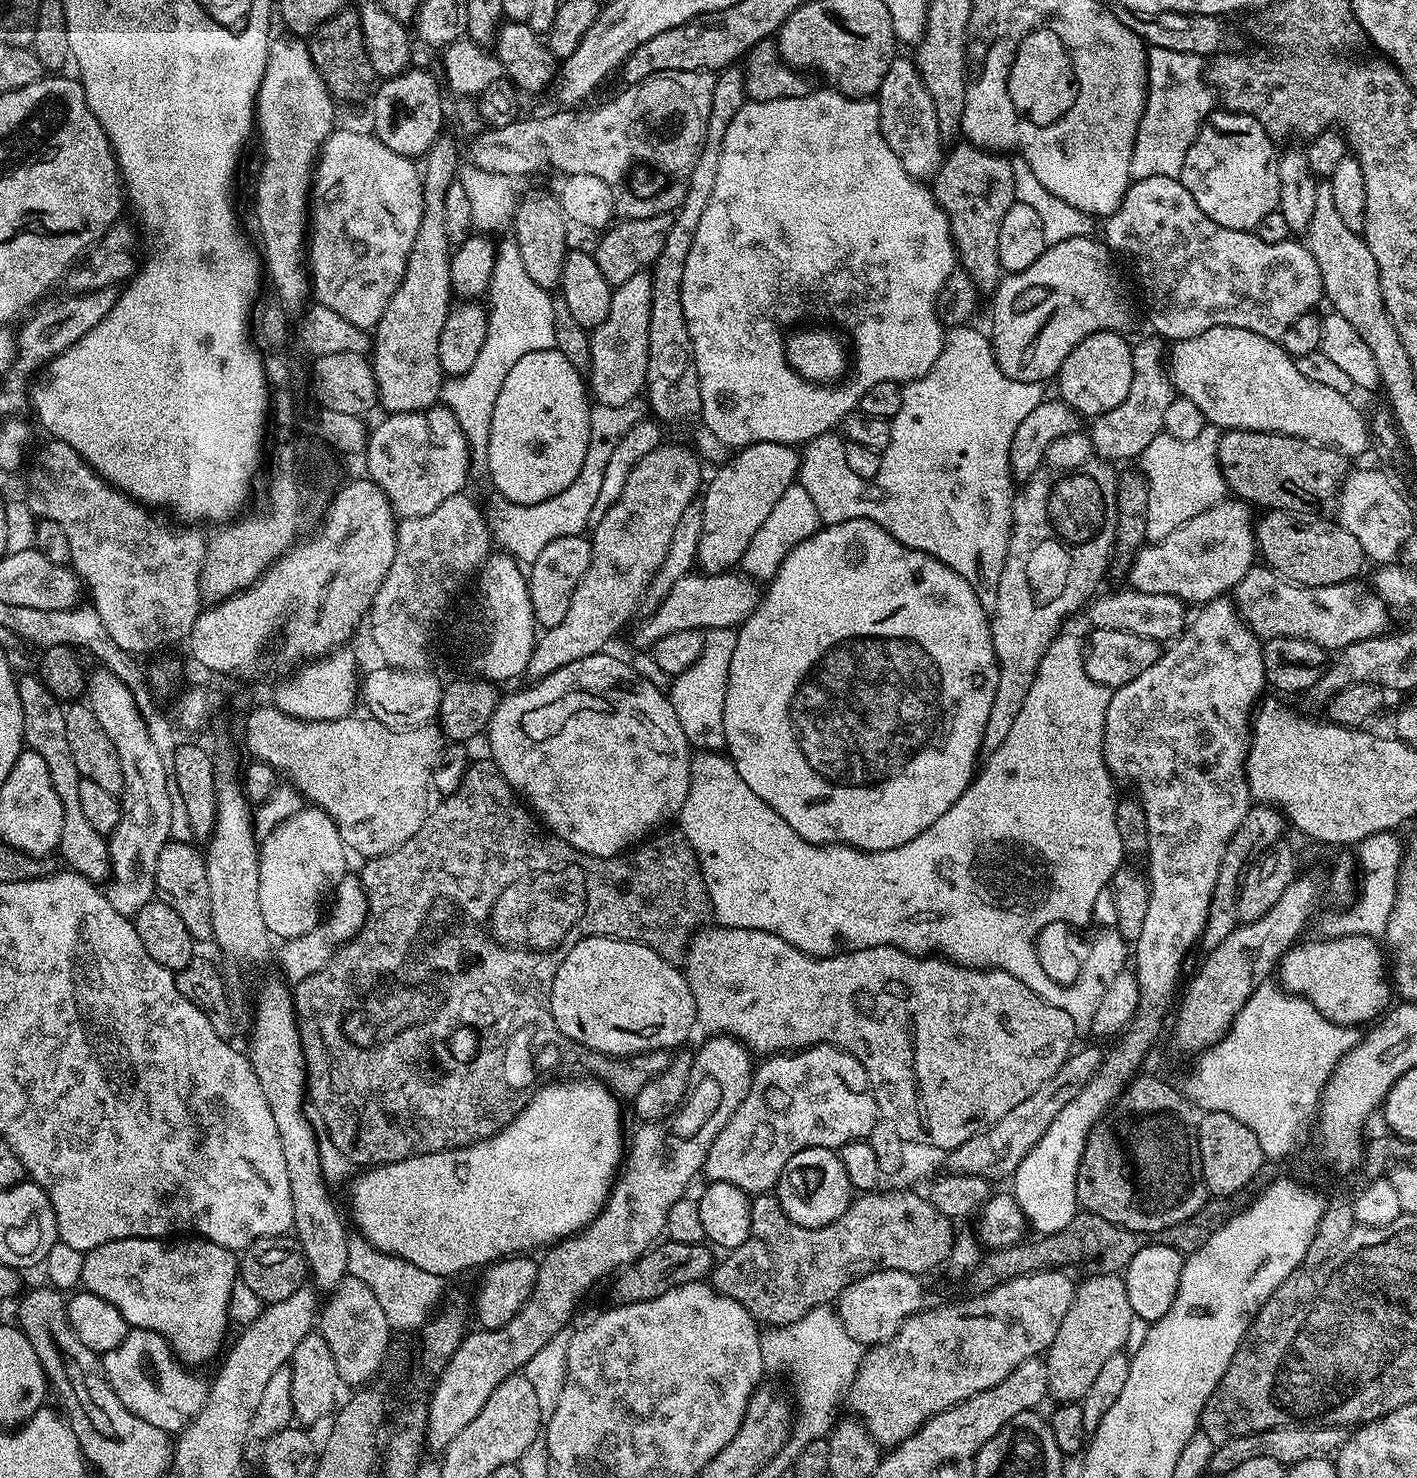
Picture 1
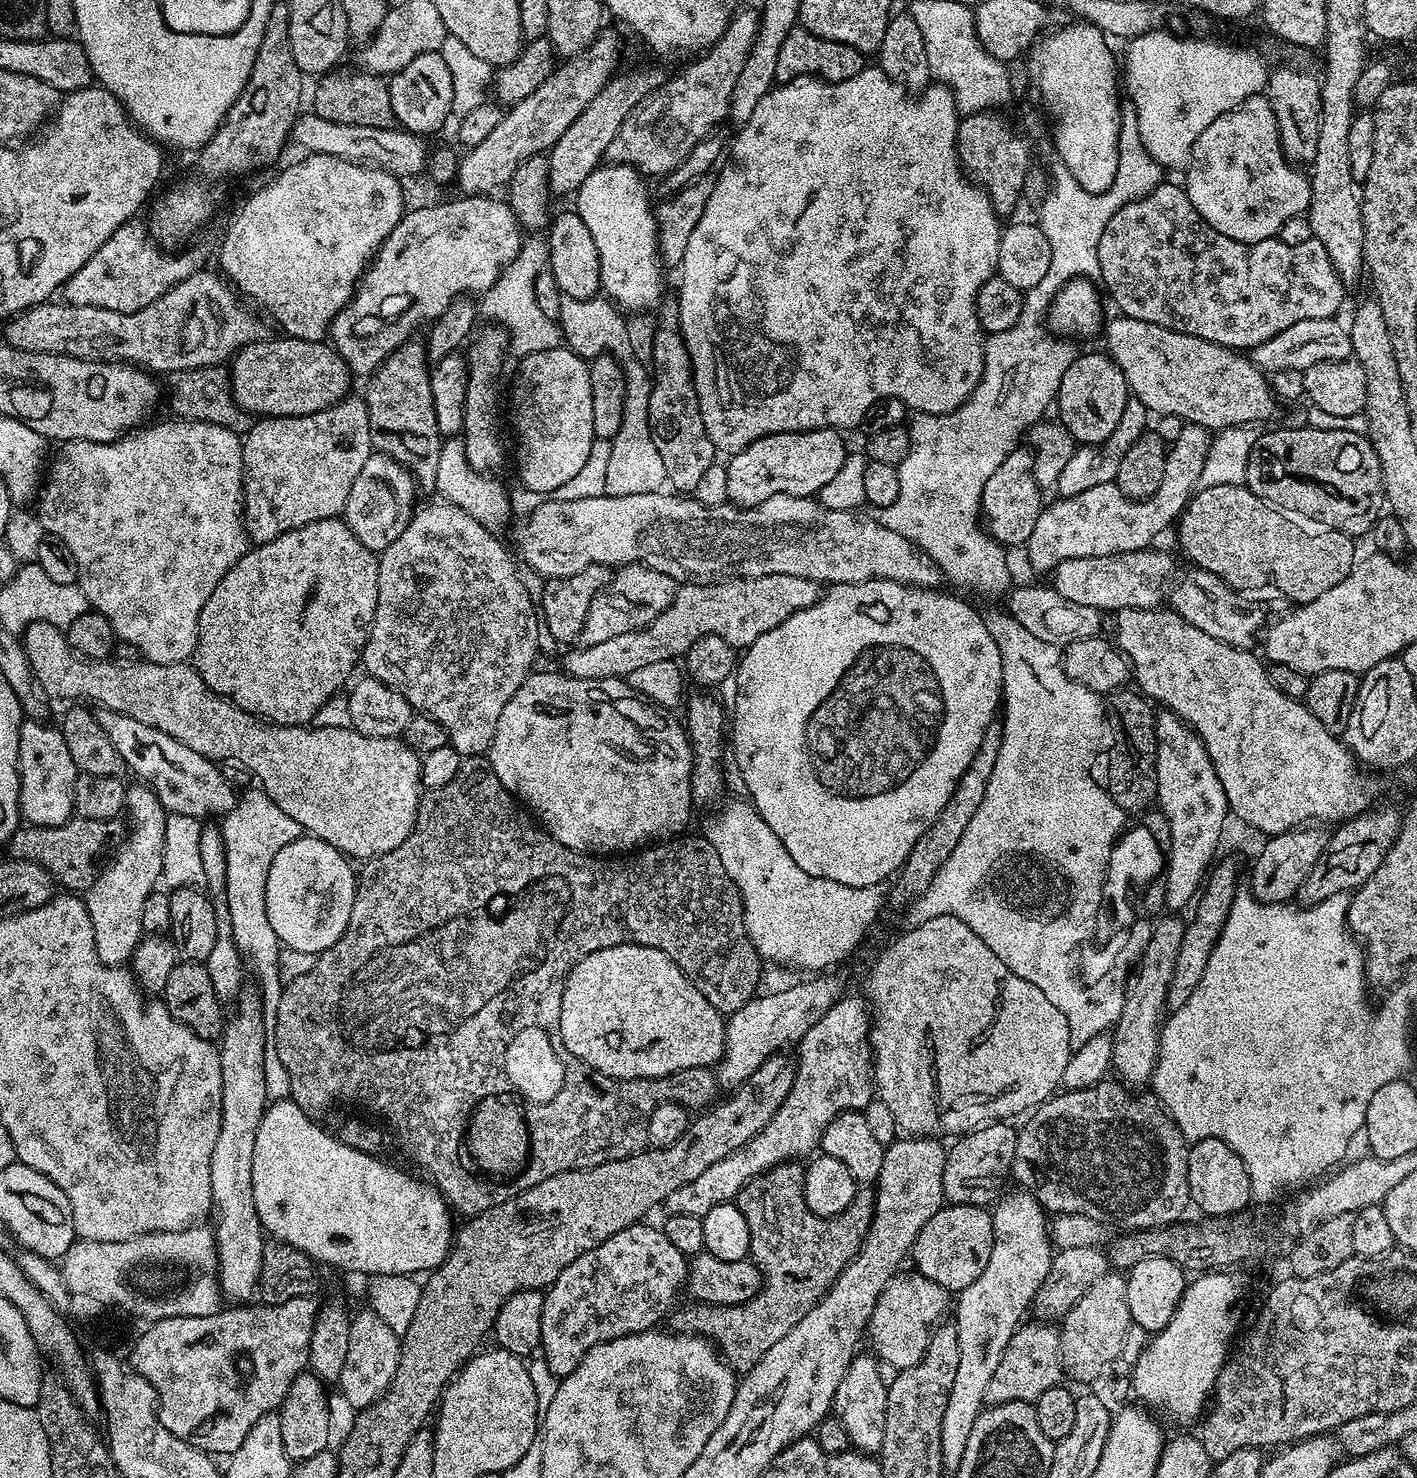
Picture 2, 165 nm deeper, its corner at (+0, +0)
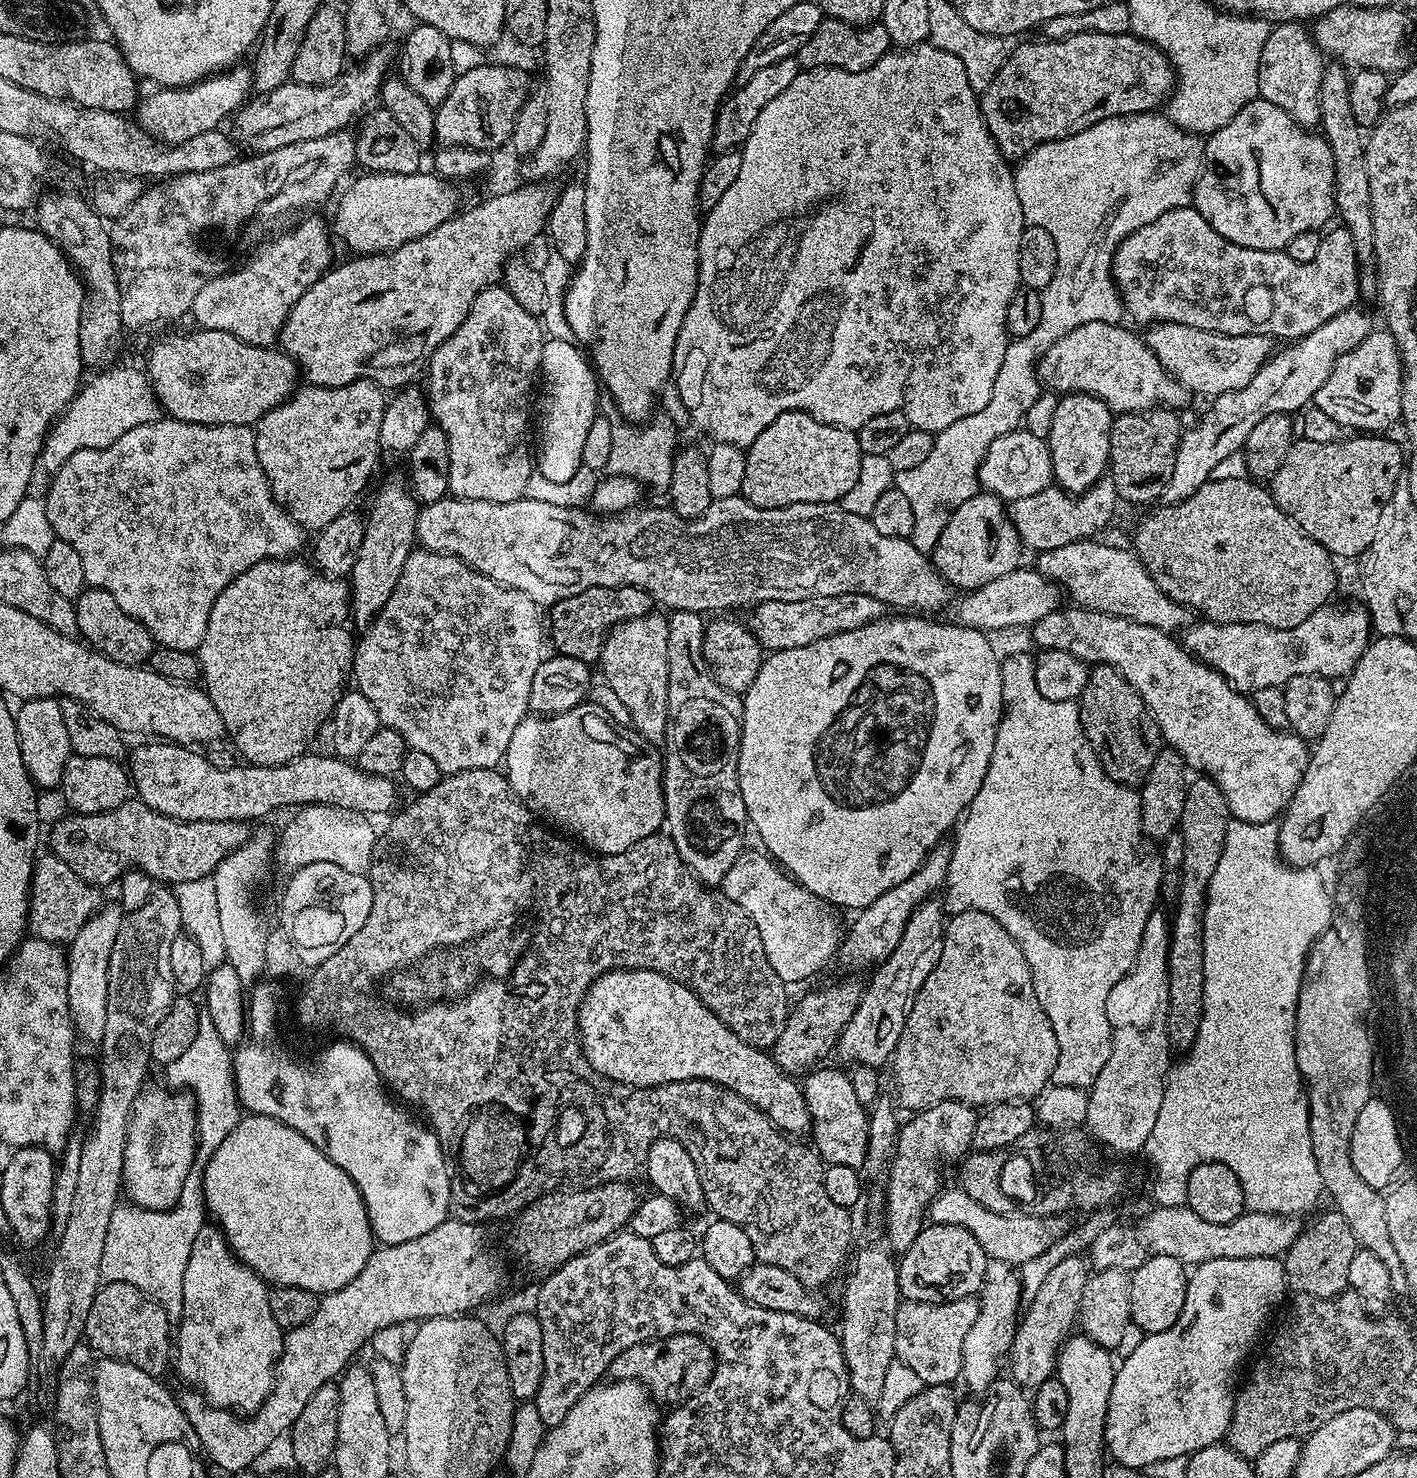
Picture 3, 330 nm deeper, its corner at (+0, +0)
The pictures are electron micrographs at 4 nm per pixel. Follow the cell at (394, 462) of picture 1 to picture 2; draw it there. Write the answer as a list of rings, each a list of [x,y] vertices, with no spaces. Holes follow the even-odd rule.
[[[373,454],[366,458],[362,474],[358,474],[358,478],[354,478],[354,486],[350,486],[350,498],[346,498],[342,519],[362,546],[379,554],[390,546],[390,542],[394,542],[394,538],[398,538],[398,534],[402,534],[402,530],[406,530],[418,504],[416,496],[418,489],[415,480],[398,461],[383,454]]]

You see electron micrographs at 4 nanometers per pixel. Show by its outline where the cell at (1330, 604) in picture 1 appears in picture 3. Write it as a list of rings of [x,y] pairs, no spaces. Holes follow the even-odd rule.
[[[1096,538],[1079,540],[1070,542],[1070,546],[1058,546],[1058,550],[1046,550],[1035,557],[1034,567],[1053,584],[1060,585],[1073,605],[1118,618],[1130,618],[1142,622],[1142,626],[1154,626],[1169,634],[1193,623],[1192,609],[1174,602],[1160,589],[1135,551],[1128,549],[1127,552],[1124,548],[1098,541]]]

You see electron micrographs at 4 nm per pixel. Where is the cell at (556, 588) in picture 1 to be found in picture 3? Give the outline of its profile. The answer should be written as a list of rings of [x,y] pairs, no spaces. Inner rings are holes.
[[[622,586],[621,588],[587,588],[582,590],[582,594],[574,594],[570,598],[562,598],[557,604],[551,605],[552,628],[550,624],[550,644],[552,644],[557,653],[570,658],[578,658],[586,662],[589,666],[595,665],[599,661],[602,650],[604,649],[604,639],[608,633],[621,624],[624,620],[633,620],[639,616],[646,615],[647,612],[653,611],[654,601],[649,595],[642,591],[641,588],[634,586]]]

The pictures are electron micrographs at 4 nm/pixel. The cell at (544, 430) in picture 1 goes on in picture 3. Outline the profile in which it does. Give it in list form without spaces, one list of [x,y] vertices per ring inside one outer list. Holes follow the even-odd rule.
[[[545,339],[538,376],[538,399],[534,404],[534,428],[540,431],[540,452],[538,448],[534,464],[542,478],[550,478],[553,482],[570,482],[574,474],[578,474],[583,465],[582,450],[585,449],[590,426],[598,416],[596,407],[600,404],[600,392],[602,396],[602,385],[591,359],[572,340]]]

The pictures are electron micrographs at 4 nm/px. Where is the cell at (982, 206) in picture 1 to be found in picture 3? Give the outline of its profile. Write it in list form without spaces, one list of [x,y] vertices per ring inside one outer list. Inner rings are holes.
[[[1131,31],[1120,34],[1083,32],[1061,40],[1037,38],[1033,44],[1020,44],[1013,52],[1011,49],[998,74],[994,74],[994,82],[979,93],[980,112],[1004,159],[1019,162],[1039,144],[1070,138],[1070,134],[1078,134],[1106,118],[1157,111],[1172,95],[1173,87],[1172,63],[1161,48],[1132,35]]]

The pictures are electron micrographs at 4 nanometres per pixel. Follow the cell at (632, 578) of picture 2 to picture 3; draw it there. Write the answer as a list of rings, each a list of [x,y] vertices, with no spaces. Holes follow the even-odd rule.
[[[653,610],[647,612],[644,616],[639,616],[633,620],[624,620],[621,624],[617,624],[616,627],[608,633],[607,638],[604,639],[604,649],[598,661],[598,668],[604,671],[604,676],[602,676],[603,683],[608,684],[609,688],[614,690],[614,694],[617,695],[617,702],[626,713],[627,719],[632,719],[632,724],[636,727],[637,732],[635,735],[637,737],[645,736],[648,740],[663,741],[668,730],[668,667],[666,666],[666,641],[670,638],[670,630],[668,629],[668,616],[664,614],[659,616],[658,612],[659,611]]]

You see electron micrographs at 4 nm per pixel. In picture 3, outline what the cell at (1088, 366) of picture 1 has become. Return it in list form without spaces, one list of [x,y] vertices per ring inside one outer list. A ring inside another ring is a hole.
[[[1070,392],[1059,397],[1056,409],[1052,412],[1052,425],[1046,431],[1048,449],[1052,459],[1052,479],[1065,492],[1079,494],[1087,491],[1105,475],[1109,467],[1108,455],[1110,454],[1110,430],[1114,413],[1096,396],[1091,396],[1085,392]]]

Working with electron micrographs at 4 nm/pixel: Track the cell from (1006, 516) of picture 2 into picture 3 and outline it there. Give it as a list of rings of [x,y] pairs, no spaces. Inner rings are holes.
[[[977,490],[949,514],[930,559],[949,586],[956,590],[971,590],[986,586],[986,582],[995,582],[1010,574],[1010,570],[1021,567],[1020,552],[1020,535],[1005,501],[992,492]]]

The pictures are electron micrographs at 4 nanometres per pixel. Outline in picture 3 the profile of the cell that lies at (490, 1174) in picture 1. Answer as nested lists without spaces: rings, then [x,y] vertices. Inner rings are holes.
[[[245,1115],[236,1124],[236,1129],[228,1135],[226,1142],[222,1142],[222,1146],[218,1146],[218,1150],[206,1161],[203,1168],[202,1183],[204,1186],[205,1209],[210,1213],[211,1219],[213,1216],[217,1220],[213,1221],[224,1233],[228,1240],[228,1247],[236,1253],[237,1258],[246,1266],[250,1266],[250,1270],[254,1270],[269,1285],[277,1288],[310,1290],[317,1294],[337,1292],[342,1290],[342,1286],[346,1286],[346,1282],[358,1278],[362,1266],[366,1266],[366,1262],[372,1257],[374,1237],[372,1228],[368,1225],[368,1211],[358,1186],[354,1186],[350,1174],[346,1174],[346,1170],[334,1166],[334,1162],[330,1162],[330,1158],[326,1158],[326,1154],[322,1154],[322,1150],[318,1150],[318,1146],[314,1146],[314,1142],[310,1142],[305,1136],[298,1134],[298,1130],[286,1126],[282,1121],[269,1116]]]

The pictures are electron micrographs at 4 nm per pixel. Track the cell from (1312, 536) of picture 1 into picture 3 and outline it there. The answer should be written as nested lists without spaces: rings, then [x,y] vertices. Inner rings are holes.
[[[1226,478],[1225,480],[1208,480],[1190,498],[1179,500],[1176,504],[1164,504],[1151,509],[1152,513],[1136,528],[1136,557],[1146,566],[1150,578],[1158,582],[1158,586],[1174,602],[1185,604],[1193,613],[1205,620],[1213,620],[1215,624],[1265,624],[1267,628],[1293,628],[1298,622],[1306,622],[1314,610],[1323,608],[1333,599],[1332,591],[1336,588],[1336,568],[1332,553],[1327,552],[1314,538],[1310,538],[1282,511],[1274,502],[1271,491],[1263,483],[1252,478]]]

